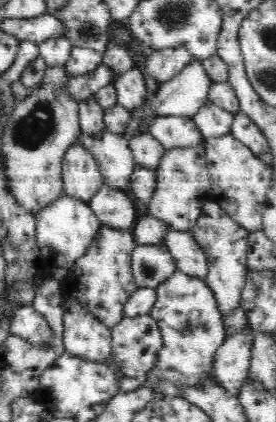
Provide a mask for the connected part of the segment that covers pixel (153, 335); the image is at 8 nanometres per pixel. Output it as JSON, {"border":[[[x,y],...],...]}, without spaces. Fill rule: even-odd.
{"border":[[[145,314],[139,317],[123,317],[119,324],[111,327],[111,355],[121,363],[121,374],[127,377],[144,378],[147,370],[156,362],[158,353],[164,348],[163,339],[157,323]]]}

